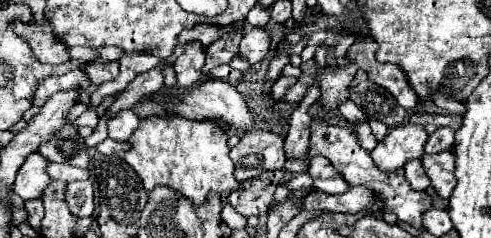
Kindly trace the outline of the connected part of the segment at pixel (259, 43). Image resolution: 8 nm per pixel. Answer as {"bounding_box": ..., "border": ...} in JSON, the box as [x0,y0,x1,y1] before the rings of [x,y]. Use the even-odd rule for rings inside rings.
{"bounding_box":[239,29,271,65],"border":[[[253,29],[245,33],[239,45],[239,53],[253,65],[263,61],[269,49],[271,49],[271,35],[265,29]]]}

